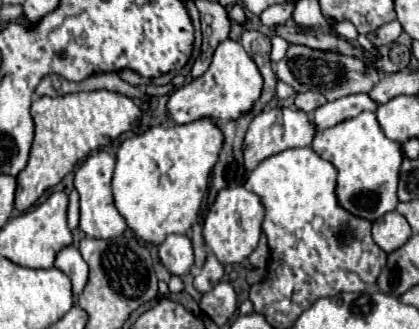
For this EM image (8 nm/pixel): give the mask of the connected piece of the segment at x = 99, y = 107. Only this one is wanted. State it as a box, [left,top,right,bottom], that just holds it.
[16,90,140,210]

